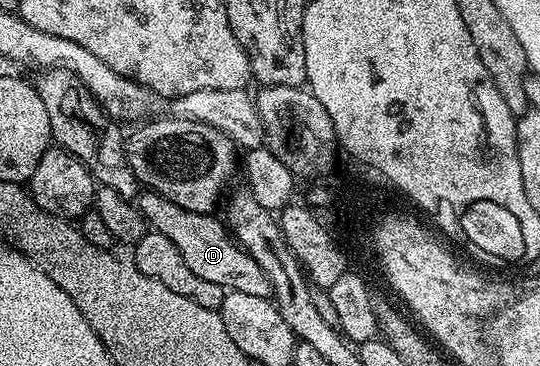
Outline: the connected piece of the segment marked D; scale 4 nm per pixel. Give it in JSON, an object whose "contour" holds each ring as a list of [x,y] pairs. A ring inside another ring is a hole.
{"contour":[[[149,188],[139,193],[136,205],[146,218],[146,225],[150,230],[160,231],[168,236],[168,240],[172,240],[172,244],[176,244],[176,248],[180,248],[180,256],[184,256],[188,268],[192,268],[196,276],[212,280],[212,284],[220,284],[227,292],[235,290],[251,296],[271,297],[270,281],[268,276],[264,276],[264,268],[260,268],[260,264],[256,264],[256,260],[248,256],[246,249],[239,246],[221,217],[180,208],[180,204]]]}

